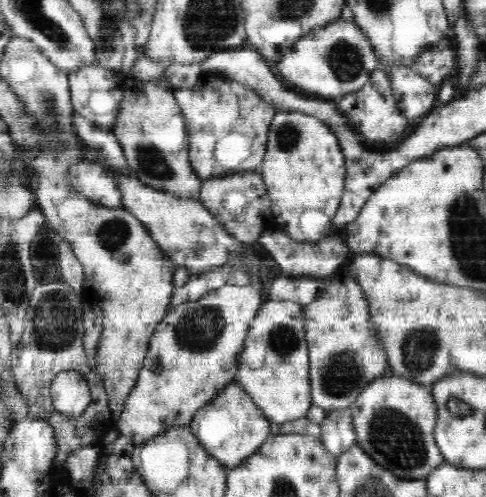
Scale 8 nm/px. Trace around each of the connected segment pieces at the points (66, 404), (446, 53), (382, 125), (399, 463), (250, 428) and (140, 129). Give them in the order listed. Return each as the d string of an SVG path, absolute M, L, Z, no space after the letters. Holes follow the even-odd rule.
M76 371L56 374L50 390L53 406L62 414L79 417L90 406L90 389L83 375Z
M442 38L416 56L416 67L426 80L440 84L447 74L455 70L456 60L453 39Z
M377 68L371 72L371 79L360 90L340 98L338 108L348 118L348 124L352 128L356 128L358 132L362 132L362 136L366 140L372 140L372 142L394 142L396 140L398 142L404 136L404 130L408 128L408 121L398 109L396 102L397 99L393 94L392 83L388 80L388 74Z
M389 372L368 383L368 386L363 388L358 398L349 407L357 444L368 453L368 456L375 459L378 466L391 472L398 480L424 479L445 462L434 438L437 406L433 399L431 385L416 384L407 377L396 376Z
M235 381L228 383L220 394L205 405L205 413L198 420L196 439L210 456L229 470L252 456L271 436L271 430L270 420L264 416L245 388Z
M125 80L122 84L124 98L120 102L118 119L111 131L116 135L129 170L145 185L185 199L198 199L202 180L191 167L189 148L178 152L162 152L154 144L148 144L148 134L144 128L184 128L185 116L178 108L173 89L164 88L152 81ZM170 124L170 126L168 126Z

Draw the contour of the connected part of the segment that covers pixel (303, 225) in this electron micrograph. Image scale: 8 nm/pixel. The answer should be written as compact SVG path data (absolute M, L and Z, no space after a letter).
M276 112L260 173L272 199L271 211L278 229L297 241L317 241L336 233L332 219L345 189L347 170L340 144L324 122L302 112Z

